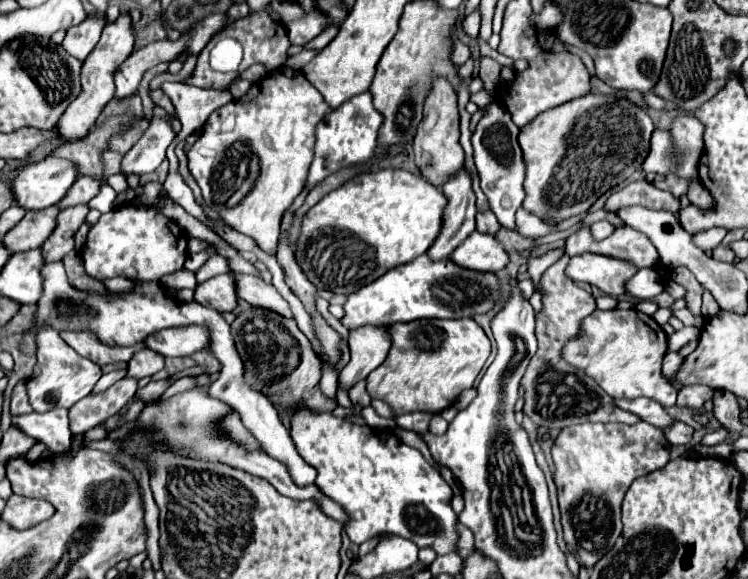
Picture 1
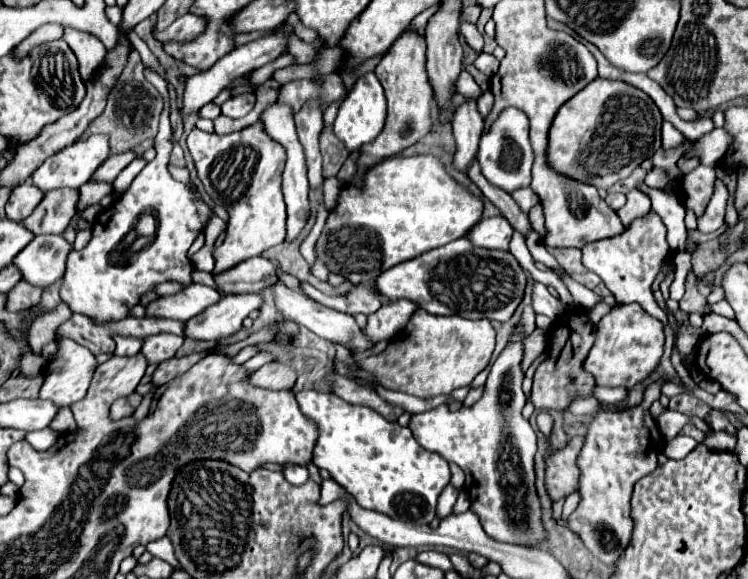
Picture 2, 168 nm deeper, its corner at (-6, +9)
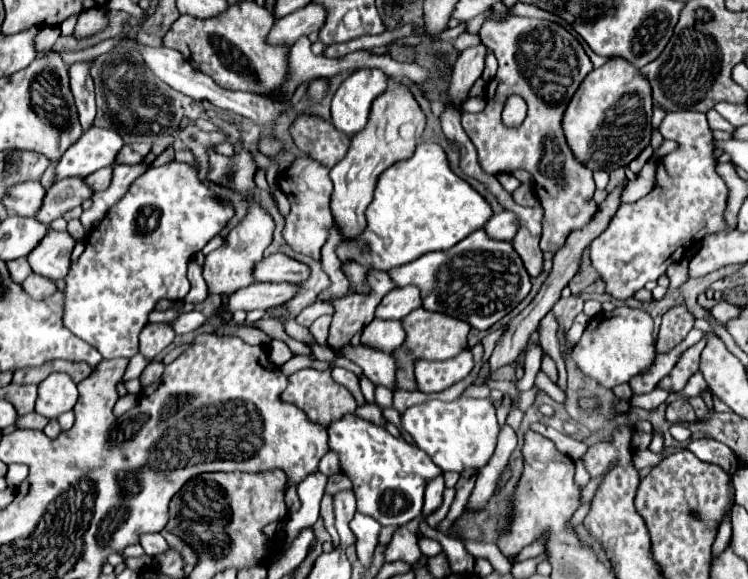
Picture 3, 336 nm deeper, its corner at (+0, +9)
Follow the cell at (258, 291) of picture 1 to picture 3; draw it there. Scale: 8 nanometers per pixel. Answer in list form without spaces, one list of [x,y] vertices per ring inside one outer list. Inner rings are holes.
[[[346,343],[340,349],[342,357],[348,357],[356,365],[362,367],[364,375],[376,383],[376,385],[386,385],[394,389],[394,379],[396,379],[396,359],[390,353],[366,347],[366,345],[352,345]]]

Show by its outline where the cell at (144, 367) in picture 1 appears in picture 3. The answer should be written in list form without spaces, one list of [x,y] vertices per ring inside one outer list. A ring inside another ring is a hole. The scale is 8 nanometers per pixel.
[[[148,323],[140,335],[140,353],[152,361],[174,341],[174,337],[174,331],[166,323]]]

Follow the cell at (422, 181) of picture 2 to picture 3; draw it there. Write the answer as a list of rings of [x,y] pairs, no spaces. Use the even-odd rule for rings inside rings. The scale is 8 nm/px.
[[[420,143],[410,159],[394,163],[378,177],[374,199],[366,209],[364,231],[356,237],[342,237],[336,247],[336,255],[342,263],[356,261],[366,269],[390,271],[394,267],[400,267],[418,259],[424,253],[450,249],[452,245],[468,237],[472,231],[484,227],[484,223],[490,217],[492,217],[492,209],[484,201],[484,197],[476,189],[472,189],[464,179],[460,179],[450,171],[444,149],[438,143]]]

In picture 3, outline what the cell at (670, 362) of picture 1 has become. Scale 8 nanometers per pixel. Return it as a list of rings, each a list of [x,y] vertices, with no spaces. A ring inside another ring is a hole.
[[[698,111],[666,113],[660,133],[664,139],[678,141],[680,147],[658,161],[654,189],[636,203],[622,203],[606,231],[588,247],[592,267],[606,283],[606,293],[620,301],[634,297],[648,281],[656,281],[664,275],[670,263],[680,261],[684,253],[706,235],[728,231],[724,223],[728,189],[714,171],[712,131],[706,115]]]

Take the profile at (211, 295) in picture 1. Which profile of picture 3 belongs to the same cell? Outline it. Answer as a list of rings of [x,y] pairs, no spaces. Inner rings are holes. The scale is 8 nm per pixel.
[[[274,253],[258,261],[252,269],[254,281],[260,283],[302,283],[308,277],[308,267],[282,253]]]

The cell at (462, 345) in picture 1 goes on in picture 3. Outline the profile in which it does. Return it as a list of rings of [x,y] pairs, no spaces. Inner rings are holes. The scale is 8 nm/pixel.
[[[422,307],[408,313],[402,319],[402,327],[406,331],[406,341],[392,355],[396,357],[396,365],[398,365],[396,389],[404,389],[404,391],[418,391],[418,383],[416,383],[416,375],[414,375],[414,363],[418,359],[446,361],[446,359],[460,355],[462,351],[468,349],[468,333],[472,329],[466,321],[448,317],[448,315],[442,315],[442,313],[430,313]]]

